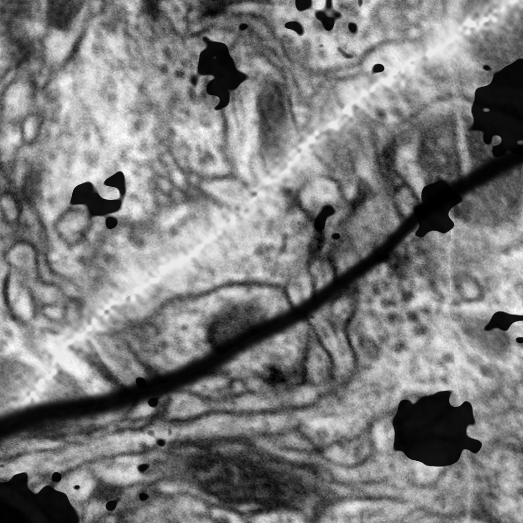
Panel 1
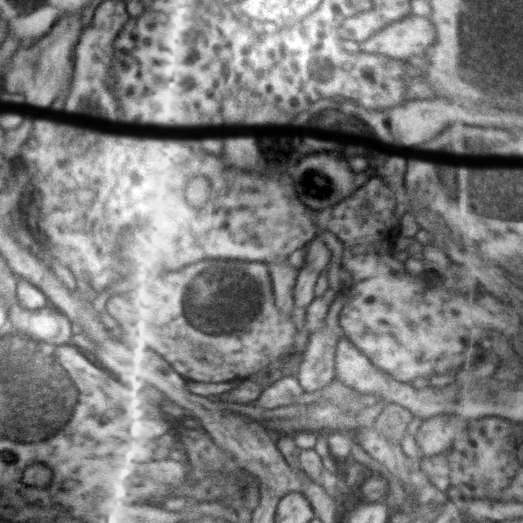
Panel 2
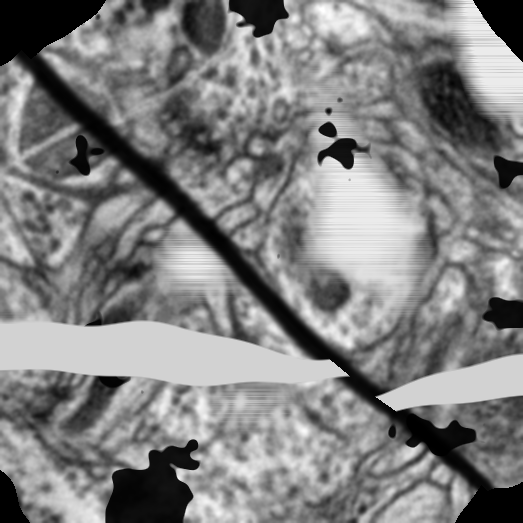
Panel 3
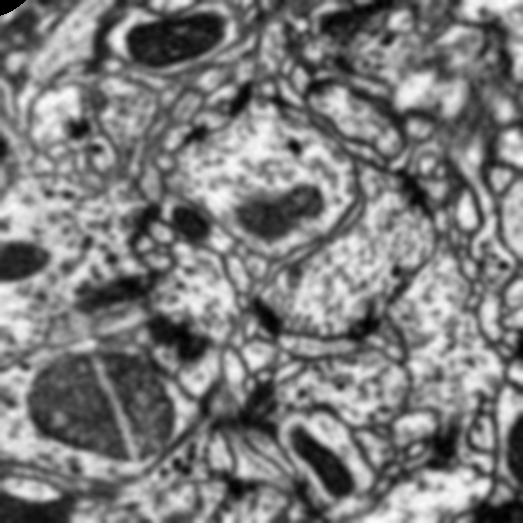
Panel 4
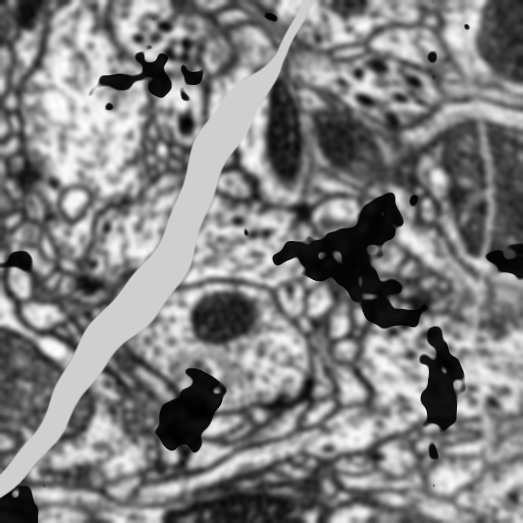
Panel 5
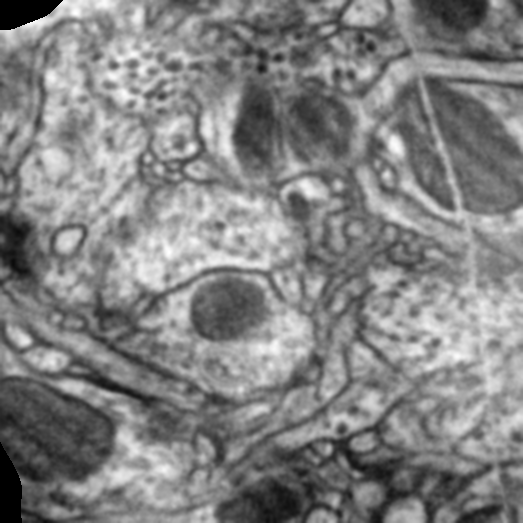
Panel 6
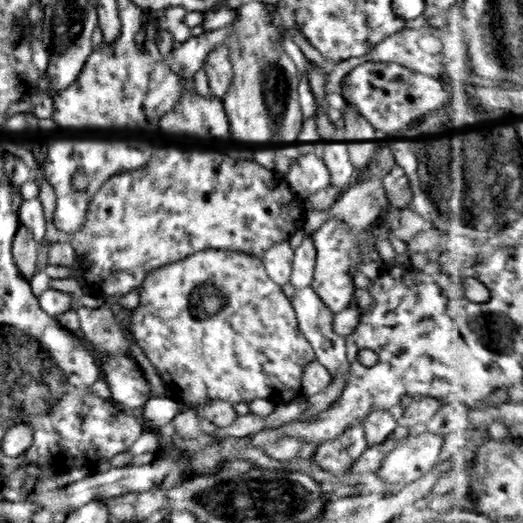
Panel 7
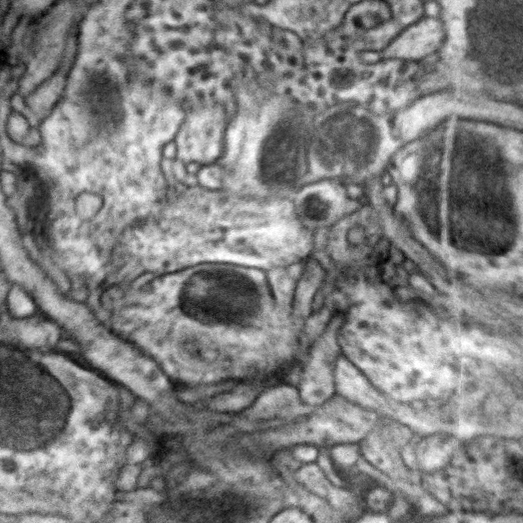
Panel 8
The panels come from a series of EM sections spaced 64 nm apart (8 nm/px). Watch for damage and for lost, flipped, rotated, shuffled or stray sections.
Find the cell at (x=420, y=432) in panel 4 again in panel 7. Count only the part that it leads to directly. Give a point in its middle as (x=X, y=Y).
(x=186, y=60)

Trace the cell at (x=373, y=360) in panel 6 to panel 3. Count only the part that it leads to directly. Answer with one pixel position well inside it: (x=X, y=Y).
(x=272, y=171)

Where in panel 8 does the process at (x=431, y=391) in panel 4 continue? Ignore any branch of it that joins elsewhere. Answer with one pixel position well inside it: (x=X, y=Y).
(x=110, y=136)

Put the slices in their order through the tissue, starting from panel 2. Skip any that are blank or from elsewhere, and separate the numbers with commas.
2, 8, 6, 5, 1, 7, 3, 4

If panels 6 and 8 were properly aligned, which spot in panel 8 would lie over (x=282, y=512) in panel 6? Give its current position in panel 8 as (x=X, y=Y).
(x=235, y=516)

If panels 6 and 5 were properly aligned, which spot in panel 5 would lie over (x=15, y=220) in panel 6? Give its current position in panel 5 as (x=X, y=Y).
(x=21, y=166)

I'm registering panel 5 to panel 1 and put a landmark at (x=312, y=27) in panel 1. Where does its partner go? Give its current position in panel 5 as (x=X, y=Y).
(x=318, y=10)

